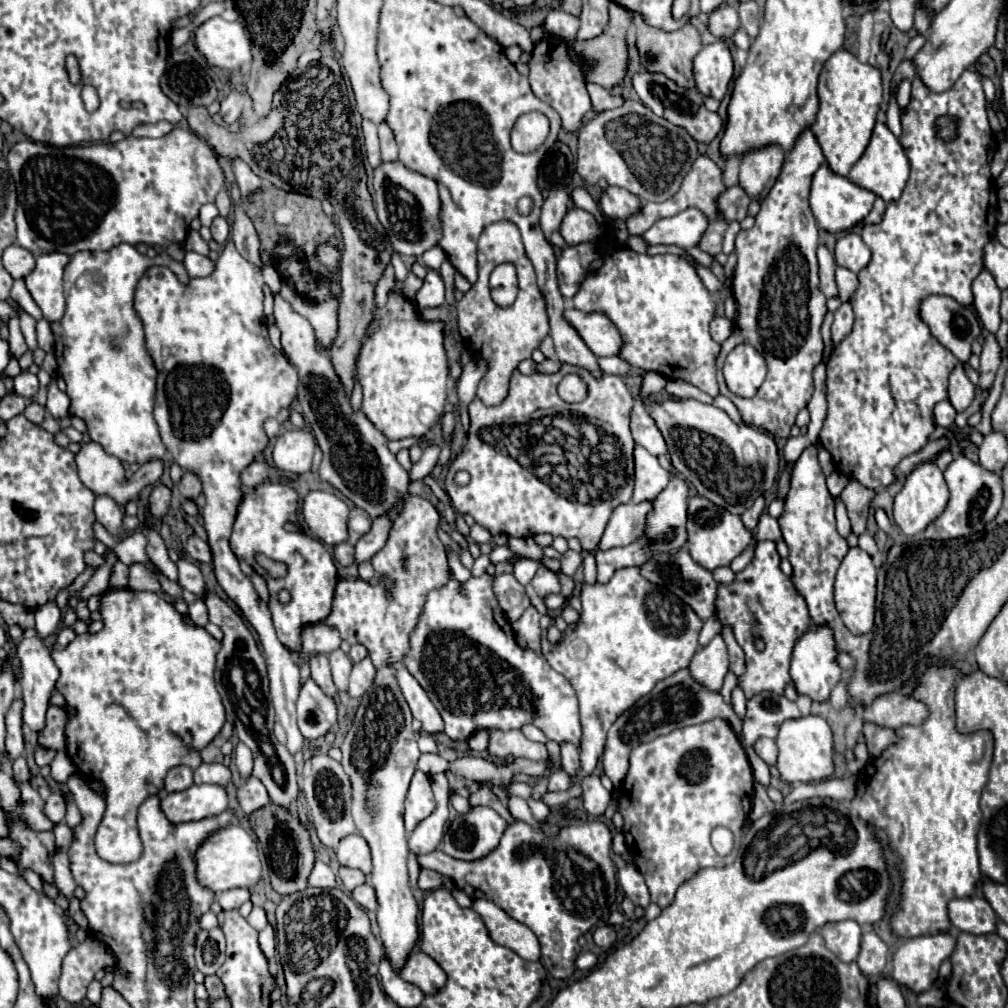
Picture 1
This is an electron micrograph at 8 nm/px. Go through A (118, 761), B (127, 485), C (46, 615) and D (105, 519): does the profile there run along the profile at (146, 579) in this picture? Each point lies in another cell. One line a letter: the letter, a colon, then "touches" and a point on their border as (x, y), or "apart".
A: touches (143, 590)
B: apart
C: apart
D: apart

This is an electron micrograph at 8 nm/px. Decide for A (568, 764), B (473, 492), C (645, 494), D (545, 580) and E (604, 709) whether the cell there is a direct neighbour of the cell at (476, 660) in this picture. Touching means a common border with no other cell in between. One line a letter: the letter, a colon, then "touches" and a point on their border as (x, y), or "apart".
A: touches (568, 742)
B: apart
C: apart
D: apart
E: touches (571, 687)

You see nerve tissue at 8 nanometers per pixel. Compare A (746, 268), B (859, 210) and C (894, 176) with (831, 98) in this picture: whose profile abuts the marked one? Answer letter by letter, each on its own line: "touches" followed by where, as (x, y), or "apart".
A: touches (818, 144)
B: touches (834, 171)
C: touches (863, 150)

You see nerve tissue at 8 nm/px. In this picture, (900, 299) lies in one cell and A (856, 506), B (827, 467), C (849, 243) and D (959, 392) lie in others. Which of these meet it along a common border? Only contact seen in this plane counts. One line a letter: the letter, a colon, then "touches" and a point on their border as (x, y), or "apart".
A: touches (864, 485)
B: touches (829, 453)
C: touches (869, 251)
D: touches (948, 380)

